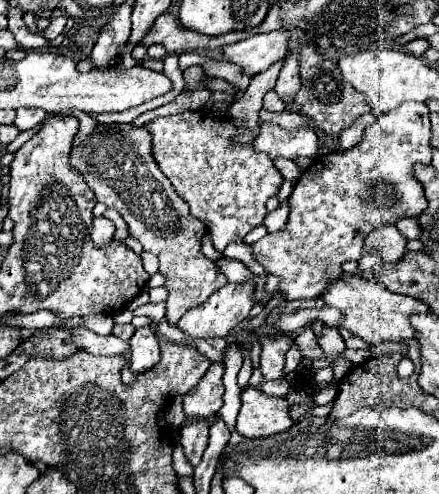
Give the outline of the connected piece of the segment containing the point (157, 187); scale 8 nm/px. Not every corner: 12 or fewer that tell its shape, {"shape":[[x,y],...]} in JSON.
{"shape":[[79,110],[71,166],[159,258],[171,326],[227,278],[147,126]]}

